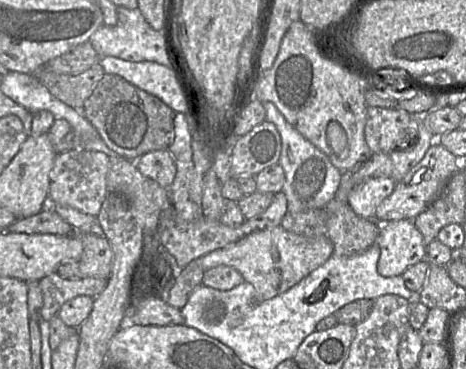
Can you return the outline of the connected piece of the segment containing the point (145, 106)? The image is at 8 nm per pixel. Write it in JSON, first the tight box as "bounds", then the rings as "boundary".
{"bounds":[81,74,176,161],"boundary":[[[115,74],[103,75],[85,101],[81,113],[94,126],[109,149],[130,161],[136,161],[148,152],[168,149],[174,140],[176,112],[158,97]]]}

